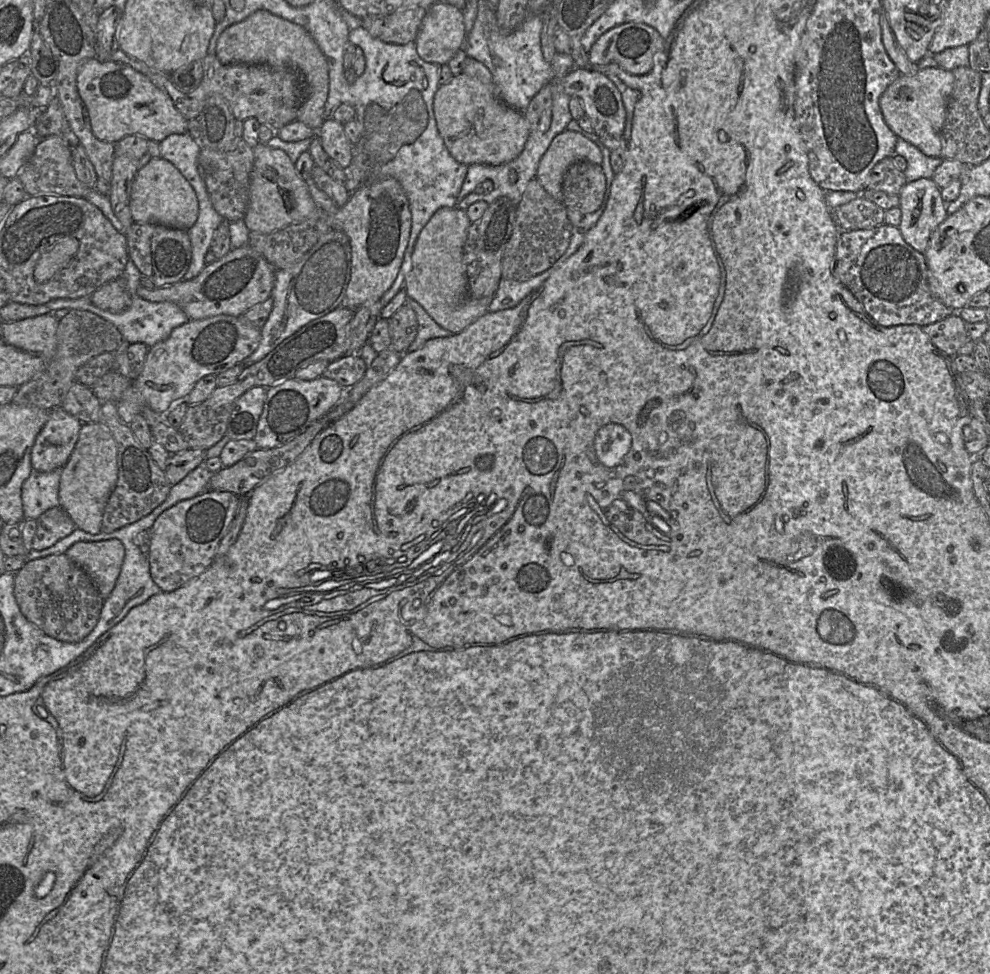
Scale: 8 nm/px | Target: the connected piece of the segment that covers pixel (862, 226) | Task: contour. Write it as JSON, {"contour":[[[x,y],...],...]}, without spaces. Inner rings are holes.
{"contour":[[[862,193],[832,212],[840,231],[867,230],[884,224],[885,211],[863,198]]]}

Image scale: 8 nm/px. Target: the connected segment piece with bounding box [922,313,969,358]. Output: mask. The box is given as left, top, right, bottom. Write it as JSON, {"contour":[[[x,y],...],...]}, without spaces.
{"contour":[[[958,313],[924,326],[922,330],[940,351],[951,358],[957,356],[958,350],[969,340],[966,323]]]}

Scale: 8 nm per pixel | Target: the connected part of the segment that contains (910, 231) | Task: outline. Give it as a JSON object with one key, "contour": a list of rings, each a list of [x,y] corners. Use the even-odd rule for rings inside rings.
{"contour":[[[932,179],[907,182],[899,193],[902,238],[913,249],[924,254],[932,232],[947,217],[947,204],[941,198],[941,189]]]}

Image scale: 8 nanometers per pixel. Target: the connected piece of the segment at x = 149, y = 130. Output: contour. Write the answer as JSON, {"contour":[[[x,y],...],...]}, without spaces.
{"contour":[[[88,59],[78,69],[77,90],[87,110],[91,131],[99,140],[115,144],[126,136],[139,135],[160,142],[171,134],[183,134],[188,130],[188,120],[177,110],[171,98],[130,65]]]}

